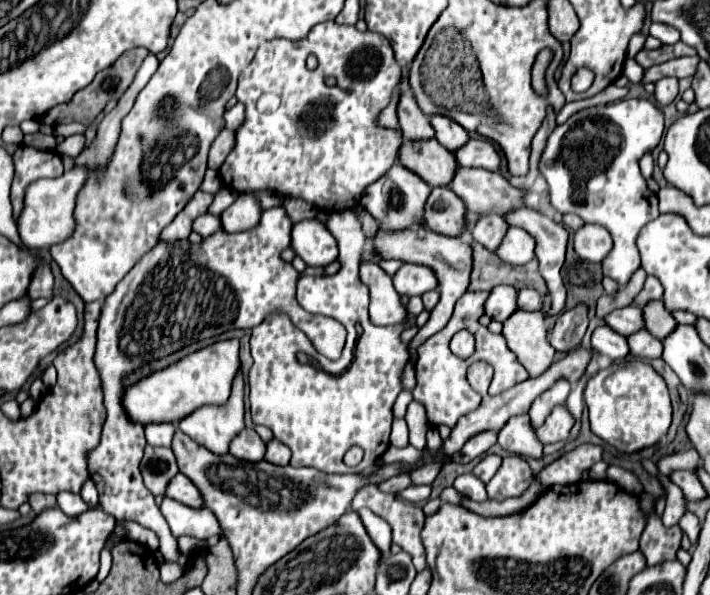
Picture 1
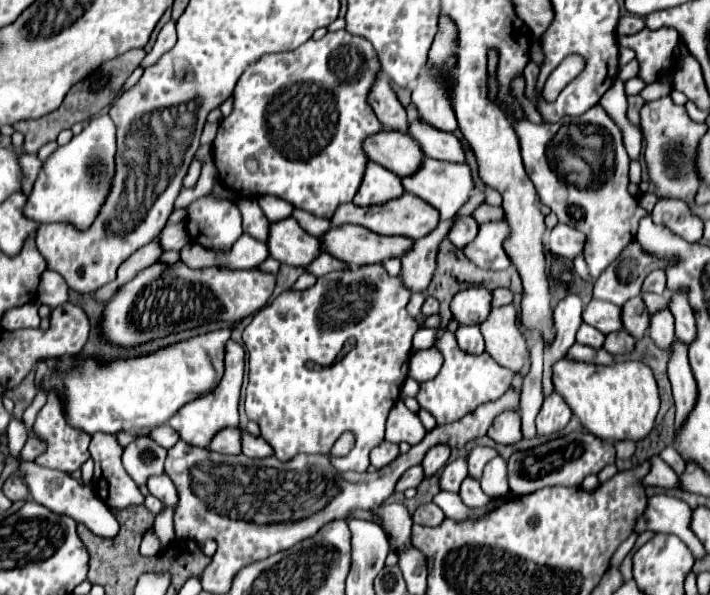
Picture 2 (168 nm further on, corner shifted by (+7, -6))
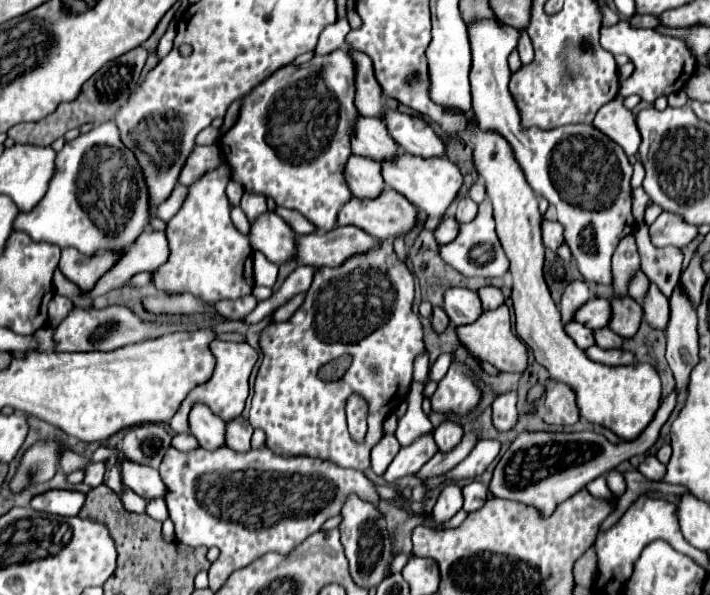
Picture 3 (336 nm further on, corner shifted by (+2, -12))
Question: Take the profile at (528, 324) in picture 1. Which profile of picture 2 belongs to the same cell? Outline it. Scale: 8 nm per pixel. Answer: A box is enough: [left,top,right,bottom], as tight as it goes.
[479,304,529,372]

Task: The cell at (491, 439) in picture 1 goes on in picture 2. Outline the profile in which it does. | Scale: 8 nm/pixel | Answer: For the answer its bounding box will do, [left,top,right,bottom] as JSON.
[439,458,467,494]

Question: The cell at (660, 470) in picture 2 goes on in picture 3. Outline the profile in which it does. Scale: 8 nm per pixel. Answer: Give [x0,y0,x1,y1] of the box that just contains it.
[638,456,666,480]

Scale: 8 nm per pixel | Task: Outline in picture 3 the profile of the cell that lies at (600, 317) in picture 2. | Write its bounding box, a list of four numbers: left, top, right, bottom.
[576,298,612,330]

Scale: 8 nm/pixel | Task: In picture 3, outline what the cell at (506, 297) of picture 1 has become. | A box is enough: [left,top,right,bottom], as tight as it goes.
[444,288,484,328]

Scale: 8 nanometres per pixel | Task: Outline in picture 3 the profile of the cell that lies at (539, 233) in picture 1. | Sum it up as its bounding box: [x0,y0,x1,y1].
[456,196,478,224]

